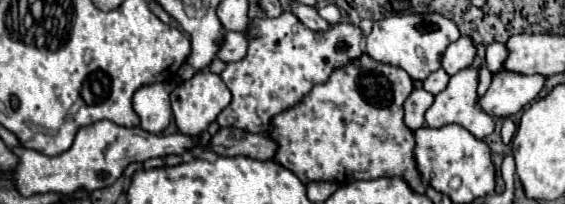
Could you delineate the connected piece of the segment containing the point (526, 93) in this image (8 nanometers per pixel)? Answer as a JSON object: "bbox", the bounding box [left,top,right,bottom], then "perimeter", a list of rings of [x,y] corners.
{"bbox":[478,70,546,116],"perimeter":[[[510,70],[496,72],[488,92],[478,100],[478,106],[490,116],[512,116],[538,98],[544,82],[546,76],[542,74],[524,76]]]}

